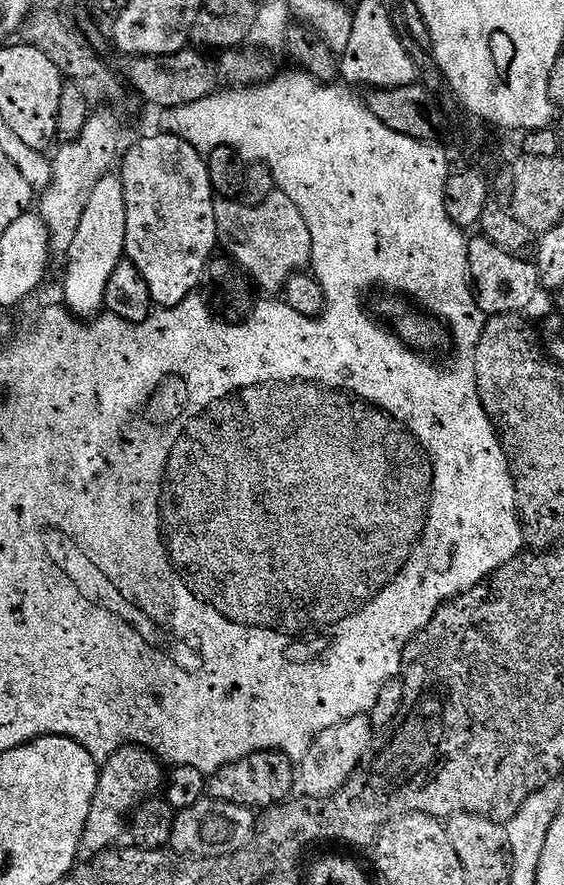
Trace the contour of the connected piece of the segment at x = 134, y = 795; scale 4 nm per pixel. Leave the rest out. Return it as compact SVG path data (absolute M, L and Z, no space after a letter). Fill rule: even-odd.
M125 744L113 756L103 761L96 792L92 796L90 818L84 827L82 848L85 853L99 854L115 845L126 832L126 817L138 805L155 795L165 783L166 772L156 753L138 744ZM125 815L125 816L124 816ZM116 840L116 841L115 841Z

